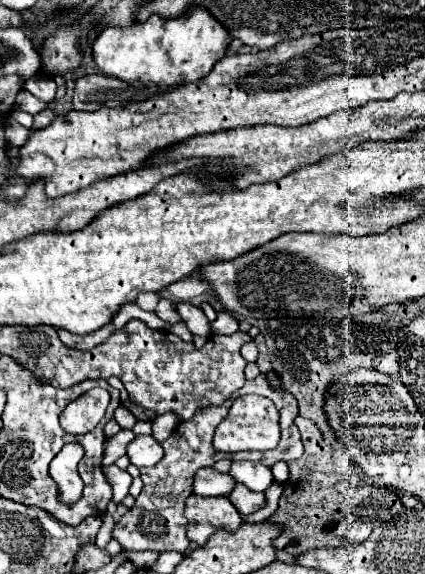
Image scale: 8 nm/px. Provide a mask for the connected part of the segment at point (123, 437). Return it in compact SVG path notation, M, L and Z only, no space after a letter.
M120 430L116 436L106 438L104 446L104 464L114 464L120 456L126 454L126 446L134 440L132 430Z

